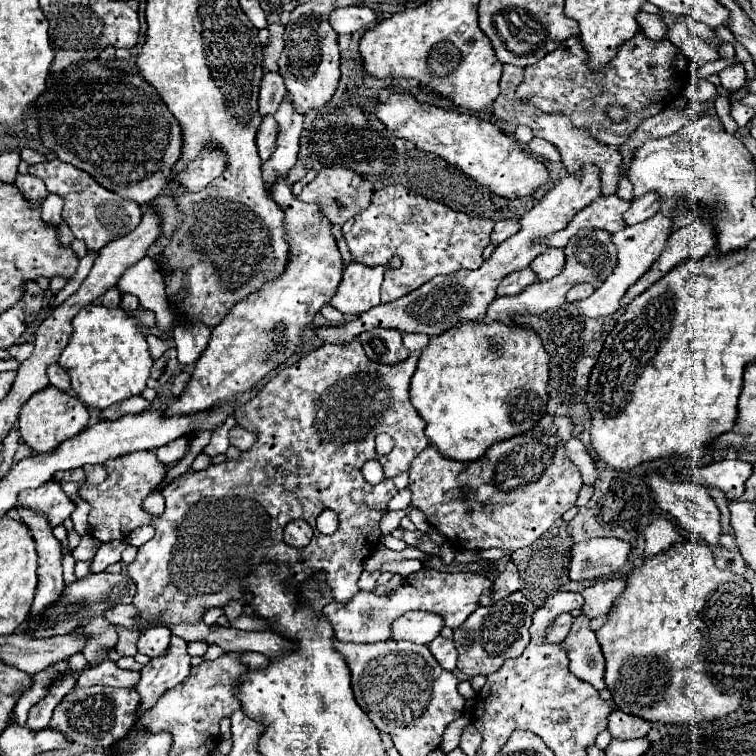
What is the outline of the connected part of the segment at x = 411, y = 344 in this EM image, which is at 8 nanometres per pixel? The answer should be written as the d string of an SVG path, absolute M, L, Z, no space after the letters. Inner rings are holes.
M407 333L403 335L403 345L409 349L409 351L421 351L425 349L429 343L429 337L423 335L423 333Z

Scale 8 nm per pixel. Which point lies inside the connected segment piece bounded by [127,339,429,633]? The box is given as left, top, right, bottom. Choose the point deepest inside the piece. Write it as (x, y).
(316, 422)

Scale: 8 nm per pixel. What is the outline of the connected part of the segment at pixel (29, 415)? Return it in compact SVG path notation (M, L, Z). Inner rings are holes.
M49 385L43 391L37 391L23 405L19 413L19 435L35 453L49 453L57 449L65 439L71 439L79 431L83 431L87 427L87 421L89 421L89 411L77 397Z

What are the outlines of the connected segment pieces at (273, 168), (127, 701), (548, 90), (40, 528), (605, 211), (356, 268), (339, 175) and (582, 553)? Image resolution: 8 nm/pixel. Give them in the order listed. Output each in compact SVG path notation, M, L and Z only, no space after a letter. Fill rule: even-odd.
M285 95L279 111L275 113L275 121L279 123L279 137L277 137L277 149L269 157L269 161L263 163L263 181L271 185L277 175L287 175L287 171L297 161L299 151L299 133L303 129L303 115L295 111L295 103L291 103L291 97Z
M103 685L73 689L55 707L49 727L53 731L61 731L63 735L67 735L67 739L71 739L73 743L79 743L91 749L95 747L107 749L111 743L127 735L127 731L133 725L133 719L135 719L133 713L137 705L139 705L139 695L135 689L115 689L115 687L103 687Z
M641 29L633 39L623 43L617 55L599 71L589 69L587 59L589 55L581 45L581 37L567 37L543 61L525 67L525 77L519 83L515 97L531 103L543 113L561 113L573 127L583 127L599 143L621 147L643 119L653 117L675 103L693 81L693 69L689 67L687 55L669 39L653 41ZM613 105L625 109L623 121L611 121L607 115Z
M17 505L17 511L21 515L21 521L31 529L31 535L37 543L37 555L39 555L39 585L37 585L37 593L35 593L35 601L31 607L31 615L29 619L39 619L39 615L43 615L43 611L47 607L51 607L51 603L55 603L55 599L59 599L59 595L63 593L63 571L61 571L61 543L53 537L51 533L51 525L49 521L39 515L33 513L21 505Z
M617 195L599 197L591 205L581 209L563 231L543 239L543 243L551 247L565 247L567 241L579 229L605 229L609 233L615 233L627 225L623 219L623 213L629 209L629 205L631 201L623 201Z
M351 261L343 271L343 281L329 301L335 309L347 315L359 315L375 305L379 305L379 287L383 283L383 273L387 267L367 267Z
M329 167L329 169L321 169L317 173L317 177L303 187L299 199L305 203L319 205L323 215L333 225L343 225L347 219L351 219L353 215L357 215L359 211L369 207L371 195L373 195L373 185L367 179L363 179L361 175L357 175L355 171L345 169L345 167Z
M595 537L571 549L569 577L573 581L613 577L629 559L631 545L617 537Z

